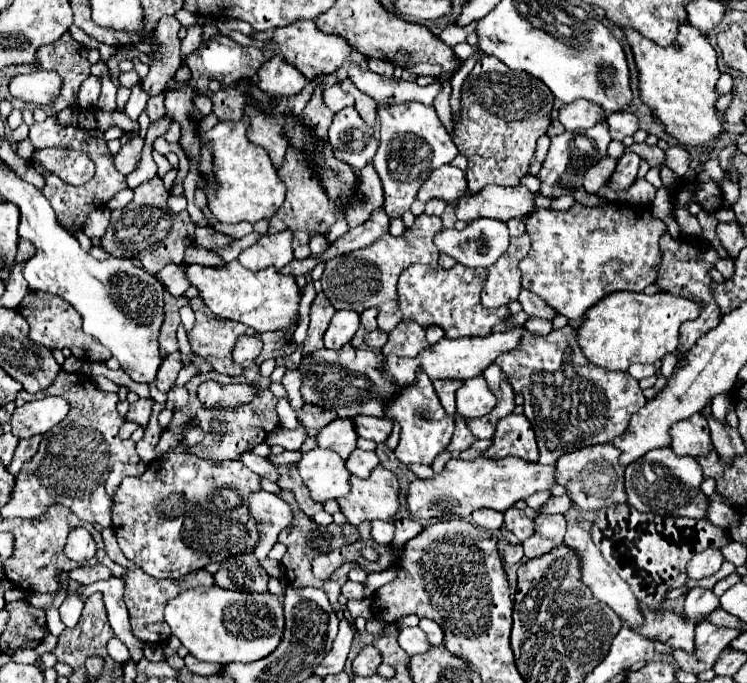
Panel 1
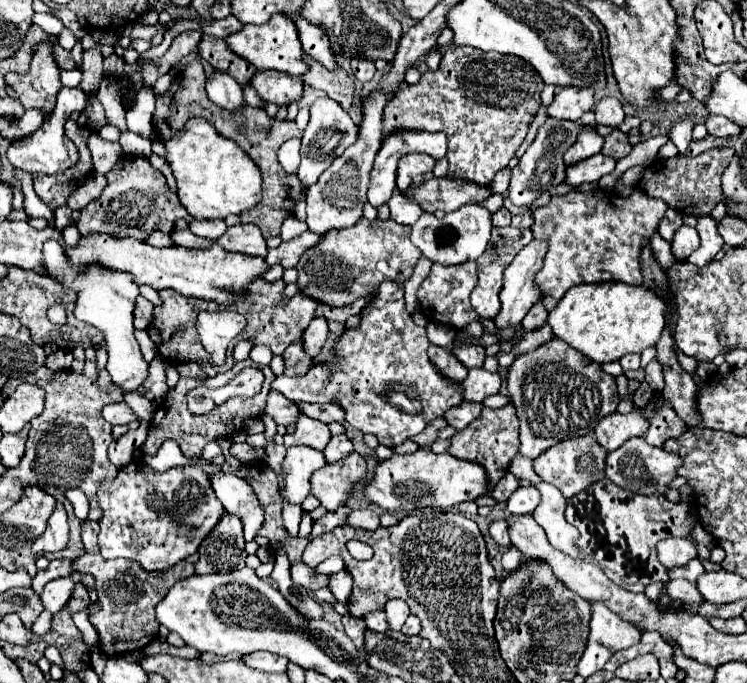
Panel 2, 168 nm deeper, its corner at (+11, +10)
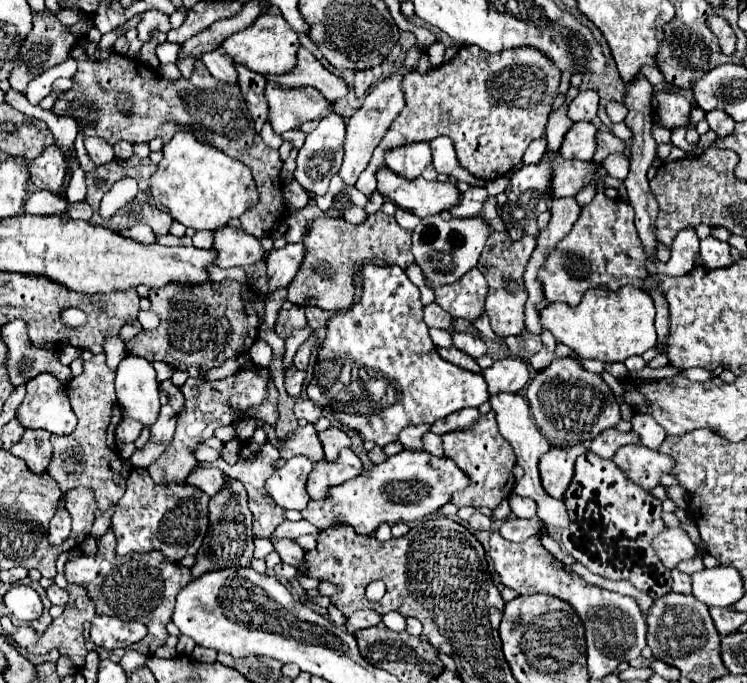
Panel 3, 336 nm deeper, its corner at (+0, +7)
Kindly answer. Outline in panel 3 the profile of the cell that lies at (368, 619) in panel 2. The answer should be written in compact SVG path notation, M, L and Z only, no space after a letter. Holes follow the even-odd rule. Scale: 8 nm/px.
M359 610L355 612L351 618L347 618L347 632L357 632L361 628L369 628L369 626L375 626L375 624L381 624L381 614L375 612L375 610Z

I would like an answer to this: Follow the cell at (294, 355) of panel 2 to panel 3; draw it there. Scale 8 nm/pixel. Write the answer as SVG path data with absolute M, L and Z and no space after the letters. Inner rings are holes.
M293 364L287 368L287 374L285 374L285 386L287 386L287 392L291 396L299 396L303 392L303 386L305 386L305 372L297 370Z

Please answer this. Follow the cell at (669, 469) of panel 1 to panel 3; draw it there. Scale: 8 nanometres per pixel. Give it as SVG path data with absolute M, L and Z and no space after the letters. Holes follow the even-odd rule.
M643 444L621 446L615 452L613 462L631 482L635 482L637 486L641 486L647 492L651 492L655 486L659 486L661 476L669 474L675 464L675 460L671 456L651 450Z

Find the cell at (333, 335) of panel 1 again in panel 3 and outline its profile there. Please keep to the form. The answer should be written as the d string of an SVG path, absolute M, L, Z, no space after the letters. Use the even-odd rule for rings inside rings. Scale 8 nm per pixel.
M311 334L311 336L299 346L299 350L297 350L295 358L293 358L293 364L295 364L297 370L305 370L305 368L307 368L309 358L311 358L311 354L317 350L317 346L319 346L319 338L317 338L315 334Z

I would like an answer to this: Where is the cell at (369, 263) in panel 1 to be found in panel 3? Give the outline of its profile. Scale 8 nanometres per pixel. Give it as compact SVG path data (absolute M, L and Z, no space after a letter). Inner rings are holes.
M385 212L371 214L365 224L351 224L343 218L319 218L311 224L303 242L307 244L307 256L303 258L295 280L287 286L287 300L297 306L317 306L331 312L343 312L353 304L353 280L361 266L377 258L401 266L403 270L415 264L411 254L411 230L403 230L397 220Z

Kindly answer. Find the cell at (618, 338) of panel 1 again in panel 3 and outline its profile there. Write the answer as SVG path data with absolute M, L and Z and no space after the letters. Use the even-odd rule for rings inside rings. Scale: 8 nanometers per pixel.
M623 286L617 292L587 290L583 294L579 306L567 306L567 304L559 304L559 302L549 304L545 310L541 310L541 326L551 330L555 340L569 346L577 356L589 358L589 360L601 360L601 362L625 362L629 356L643 354L657 344L653 300L645 290L631 288L631 286Z

